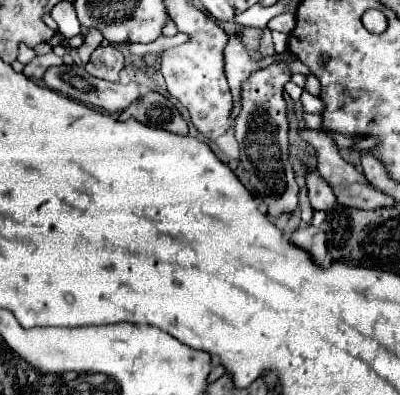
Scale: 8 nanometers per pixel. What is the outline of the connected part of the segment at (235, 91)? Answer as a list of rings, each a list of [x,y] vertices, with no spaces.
[[[239,33],[229,35],[227,47],[223,51],[223,57],[225,57],[225,77],[229,81],[231,95],[233,95],[231,119],[235,119],[239,115],[239,111],[241,111],[241,85],[257,69],[255,69],[255,63],[251,61],[251,55],[243,47]]]

